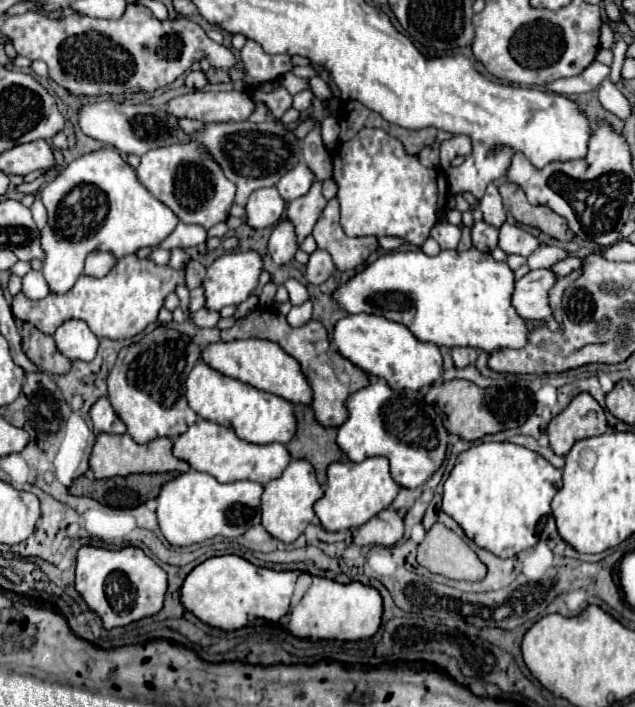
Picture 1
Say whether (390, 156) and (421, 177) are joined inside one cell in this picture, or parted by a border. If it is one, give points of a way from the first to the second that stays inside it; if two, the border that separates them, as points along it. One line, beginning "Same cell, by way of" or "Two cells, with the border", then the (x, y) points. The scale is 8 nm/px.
Same cell, by way of (407, 175)

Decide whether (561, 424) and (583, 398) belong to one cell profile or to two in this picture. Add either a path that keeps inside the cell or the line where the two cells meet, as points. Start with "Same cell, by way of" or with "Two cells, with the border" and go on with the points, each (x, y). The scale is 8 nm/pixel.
Same cell, by way of (573, 407)

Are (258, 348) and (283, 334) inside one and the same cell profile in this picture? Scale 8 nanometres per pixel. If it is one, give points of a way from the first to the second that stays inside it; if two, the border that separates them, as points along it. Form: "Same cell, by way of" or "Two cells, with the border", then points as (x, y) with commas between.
Two cells, with the border (221, 340), (228, 342), (255, 337), (275, 341), (278, 345), (282, 346), (282, 349), (286, 350), (286, 353), (289, 353), (300, 362), (302, 369)

